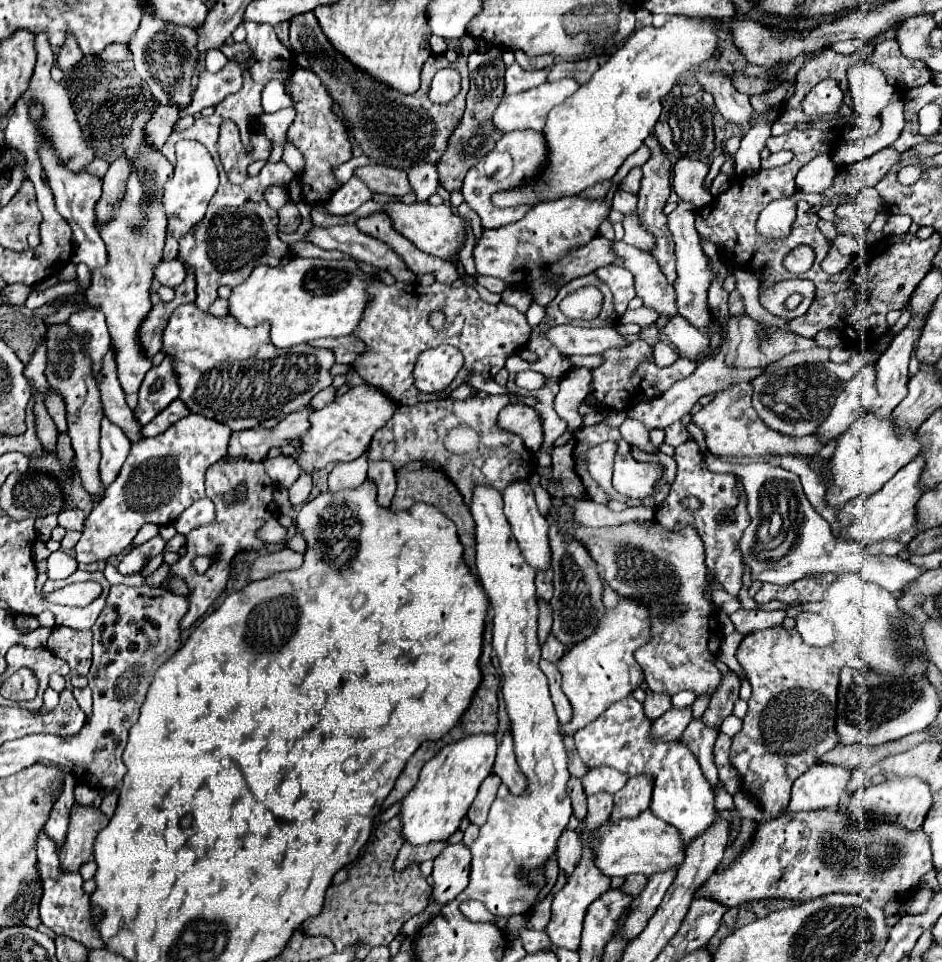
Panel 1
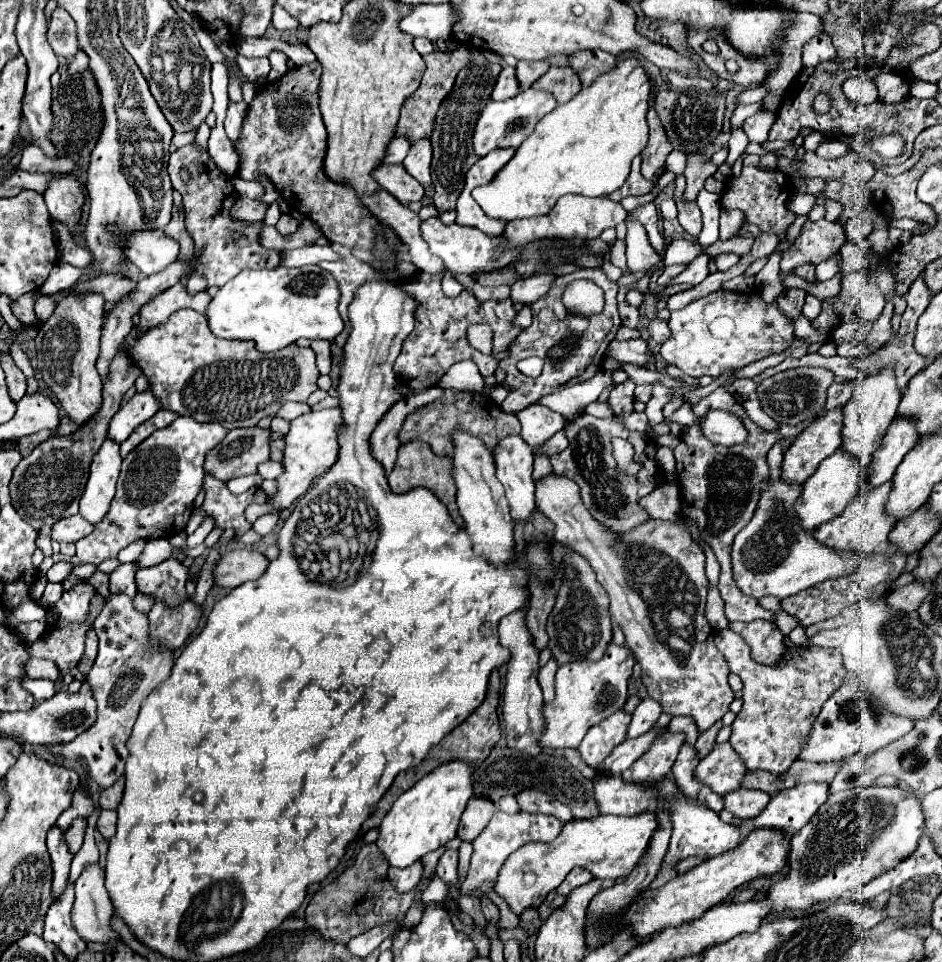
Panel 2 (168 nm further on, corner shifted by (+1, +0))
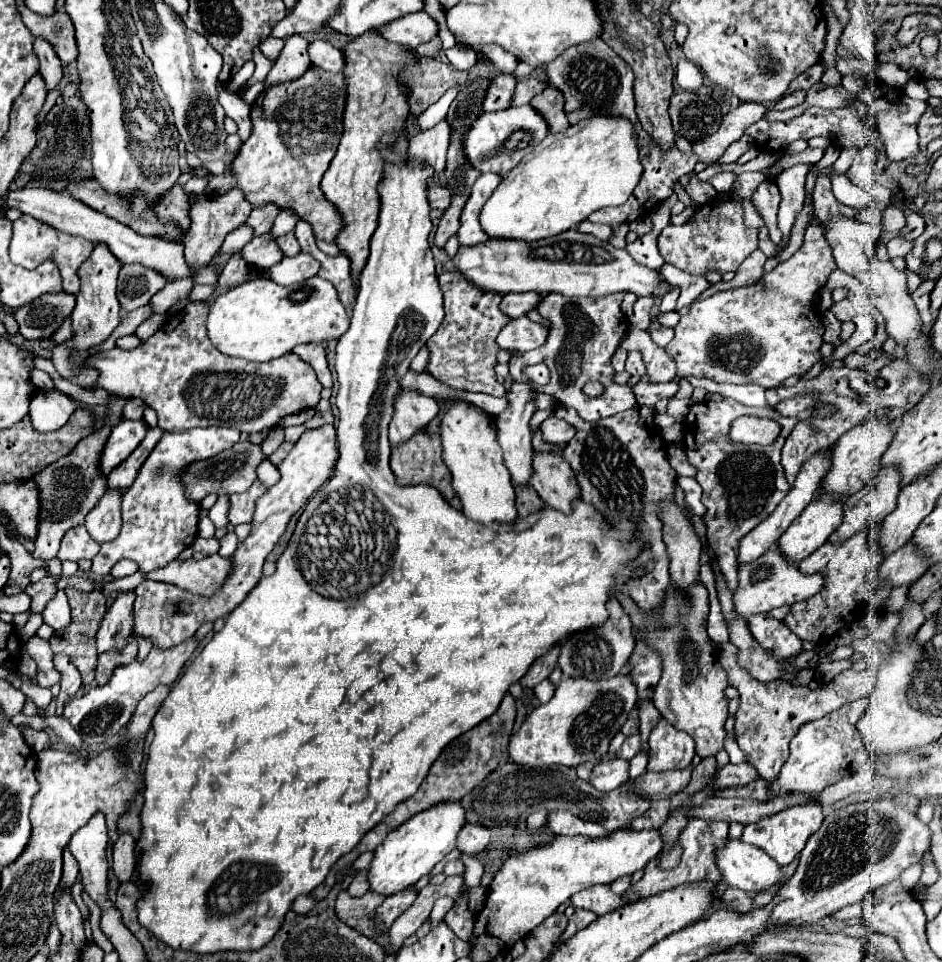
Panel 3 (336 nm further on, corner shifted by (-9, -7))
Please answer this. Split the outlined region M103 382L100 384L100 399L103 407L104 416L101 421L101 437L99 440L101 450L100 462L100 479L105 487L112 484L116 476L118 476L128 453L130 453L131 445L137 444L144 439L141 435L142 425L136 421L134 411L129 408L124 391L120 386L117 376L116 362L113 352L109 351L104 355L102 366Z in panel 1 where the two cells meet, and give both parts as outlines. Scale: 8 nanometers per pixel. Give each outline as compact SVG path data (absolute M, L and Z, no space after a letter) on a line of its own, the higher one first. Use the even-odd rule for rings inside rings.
M113 352L104 355L102 366L103 382L100 384L100 399L104 416L120 427L126 434L131 445L144 439L141 435L142 425L136 421L134 411L129 408L124 391L117 376L116 362Z
M103 416L99 445L101 450L100 479L104 486L108 487L118 476L130 453L131 442L120 427Z

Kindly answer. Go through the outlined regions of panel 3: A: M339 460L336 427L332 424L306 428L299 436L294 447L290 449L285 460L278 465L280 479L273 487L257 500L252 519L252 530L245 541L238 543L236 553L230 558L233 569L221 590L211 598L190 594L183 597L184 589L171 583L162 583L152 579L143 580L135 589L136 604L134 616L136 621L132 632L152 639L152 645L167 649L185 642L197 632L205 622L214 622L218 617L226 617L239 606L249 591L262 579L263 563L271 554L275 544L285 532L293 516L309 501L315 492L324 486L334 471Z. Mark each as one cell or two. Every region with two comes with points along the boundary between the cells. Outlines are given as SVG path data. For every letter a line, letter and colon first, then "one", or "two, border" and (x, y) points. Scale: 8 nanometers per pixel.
A: one

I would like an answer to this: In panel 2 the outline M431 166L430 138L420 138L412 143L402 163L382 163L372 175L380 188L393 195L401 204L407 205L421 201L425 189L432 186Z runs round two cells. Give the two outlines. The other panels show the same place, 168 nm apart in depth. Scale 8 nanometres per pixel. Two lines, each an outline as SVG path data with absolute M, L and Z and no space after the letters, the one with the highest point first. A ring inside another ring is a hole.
M430 138L414 141L402 161L403 169L416 178L424 188L432 186L432 145Z
M382 163L372 172L372 175L380 188L389 192L403 205L421 201L425 195L426 188L403 169L402 163Z

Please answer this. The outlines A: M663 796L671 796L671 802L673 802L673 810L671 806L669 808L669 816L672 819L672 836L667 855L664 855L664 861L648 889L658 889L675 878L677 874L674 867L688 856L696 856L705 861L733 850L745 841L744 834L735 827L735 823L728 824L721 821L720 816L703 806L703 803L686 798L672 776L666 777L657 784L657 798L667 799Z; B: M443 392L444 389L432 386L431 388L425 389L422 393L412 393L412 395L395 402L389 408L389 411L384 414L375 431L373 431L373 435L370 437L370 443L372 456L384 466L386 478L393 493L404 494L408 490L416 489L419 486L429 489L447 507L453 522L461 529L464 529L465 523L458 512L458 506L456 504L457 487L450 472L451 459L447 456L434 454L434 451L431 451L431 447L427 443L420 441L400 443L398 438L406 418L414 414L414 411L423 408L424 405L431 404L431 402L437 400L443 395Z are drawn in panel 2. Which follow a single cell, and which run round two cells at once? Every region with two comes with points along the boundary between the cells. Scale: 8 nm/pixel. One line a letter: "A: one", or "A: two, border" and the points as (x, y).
A: one
B: two, border (401, 443), (398, 446), (394, 465), (388, 475)

